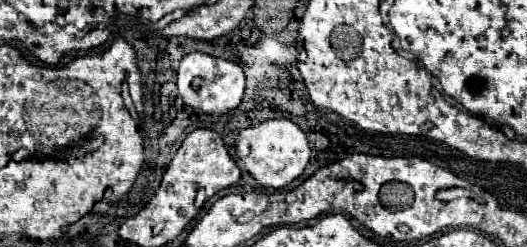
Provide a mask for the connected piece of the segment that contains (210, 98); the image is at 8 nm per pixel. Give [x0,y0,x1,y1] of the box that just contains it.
[177,52,245,114]

